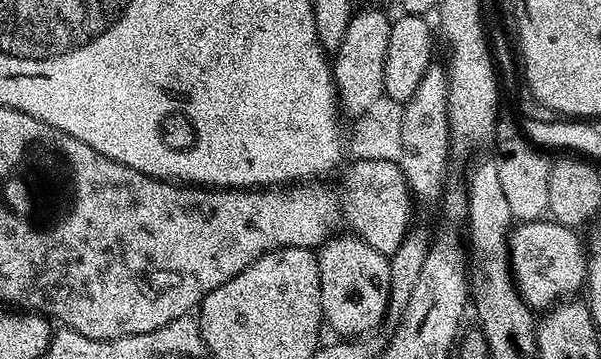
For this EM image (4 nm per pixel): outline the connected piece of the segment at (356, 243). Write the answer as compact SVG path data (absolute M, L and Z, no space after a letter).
M334 235L317 250L324 321L346 339L377 330L386 316L389 260L357 235Z

